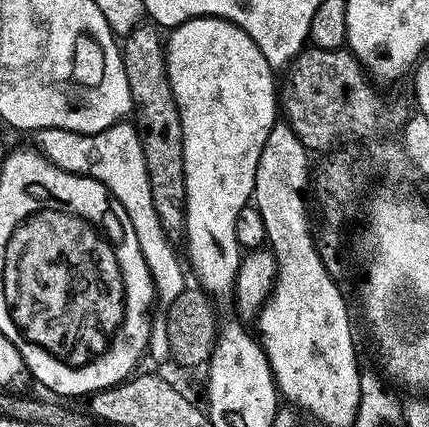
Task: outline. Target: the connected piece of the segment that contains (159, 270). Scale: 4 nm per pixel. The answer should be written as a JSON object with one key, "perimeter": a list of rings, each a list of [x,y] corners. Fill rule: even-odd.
{"perimeter":[[[121,124],[99,135],[42,130],[39,139],[41,139],[40,153],[50,162],[54,162],[60,170],[66,170],[69,174],[88,176],[101,182],[109,189],[113,201],[123,204],[131,220],[131,228],[135,228],[135,236],[139,236],[139,248],[143,248],[143,260],[147,260],[147,268],[151,268],[156,301],[160,305],[162,302],[165,308],[172,308],[179,300],[179,296],[187,293],[186,267],[183,265],[182,255],[181,258],[177,255],[177,250],[173,247],[176,245],[171,241],[155,212],[155,200],[151,196],[151,184],[145,163],[145,147],[140,133],[134,127],[132,130],[129,124]]]}

